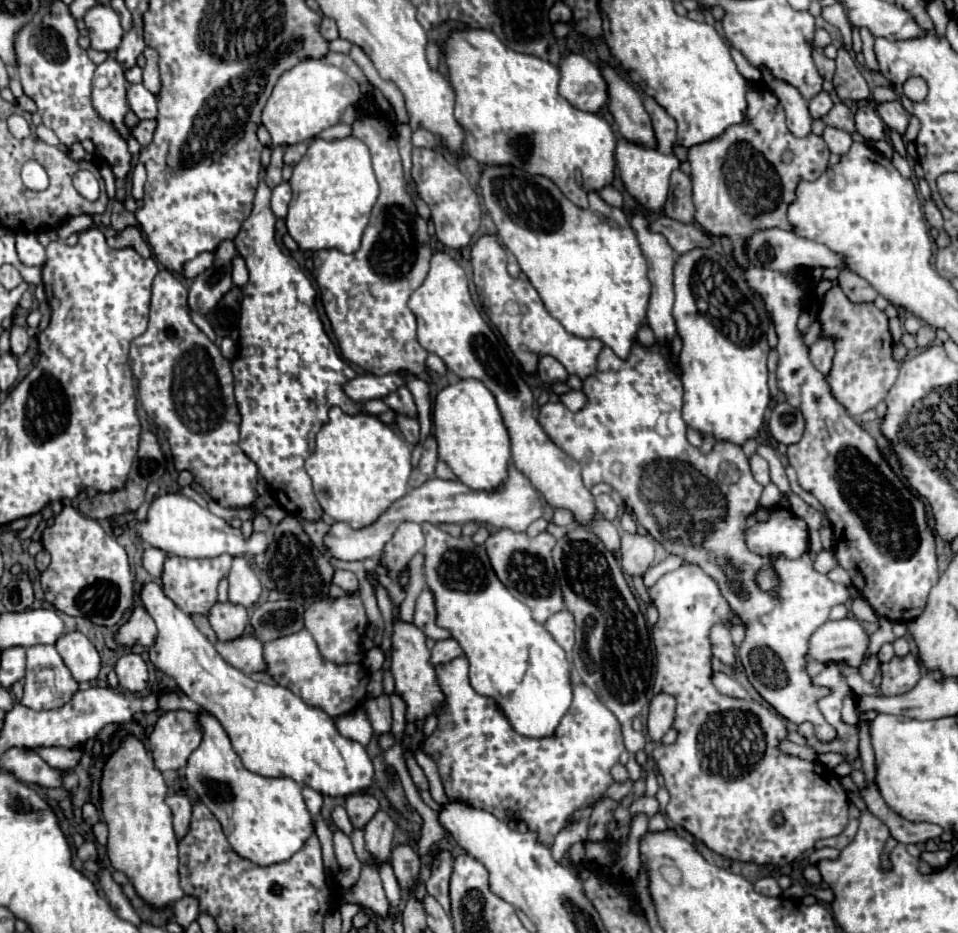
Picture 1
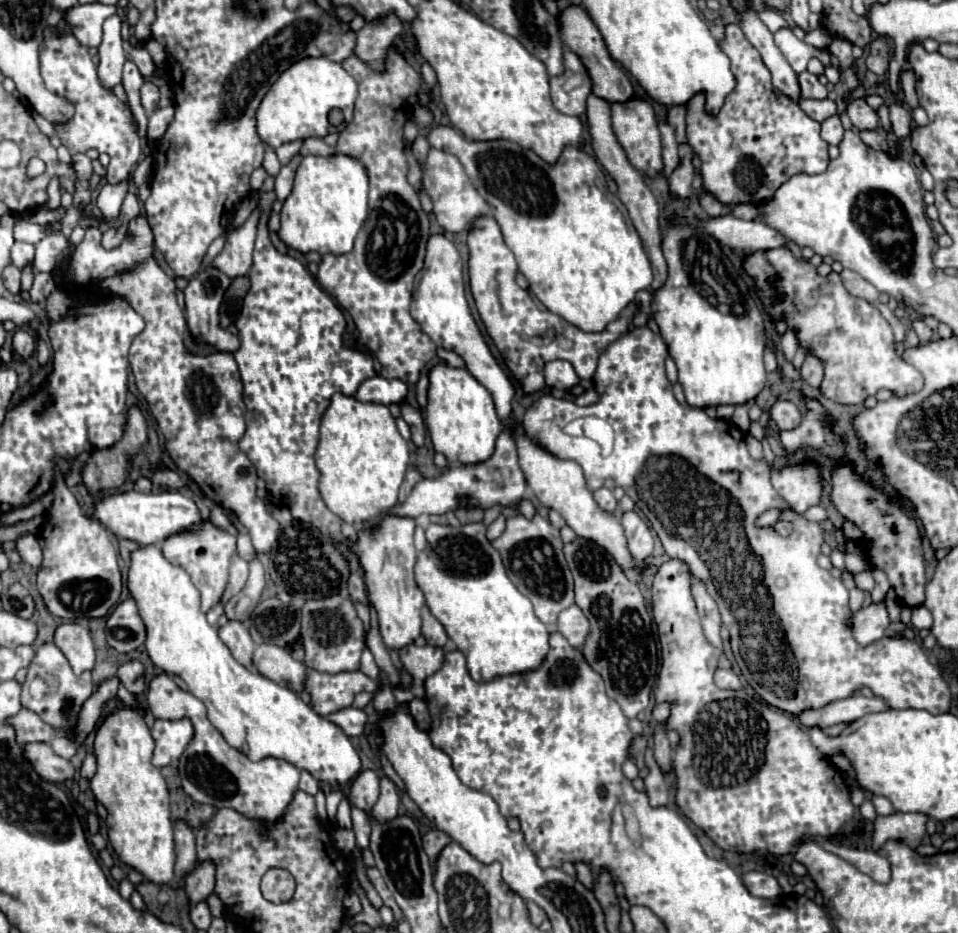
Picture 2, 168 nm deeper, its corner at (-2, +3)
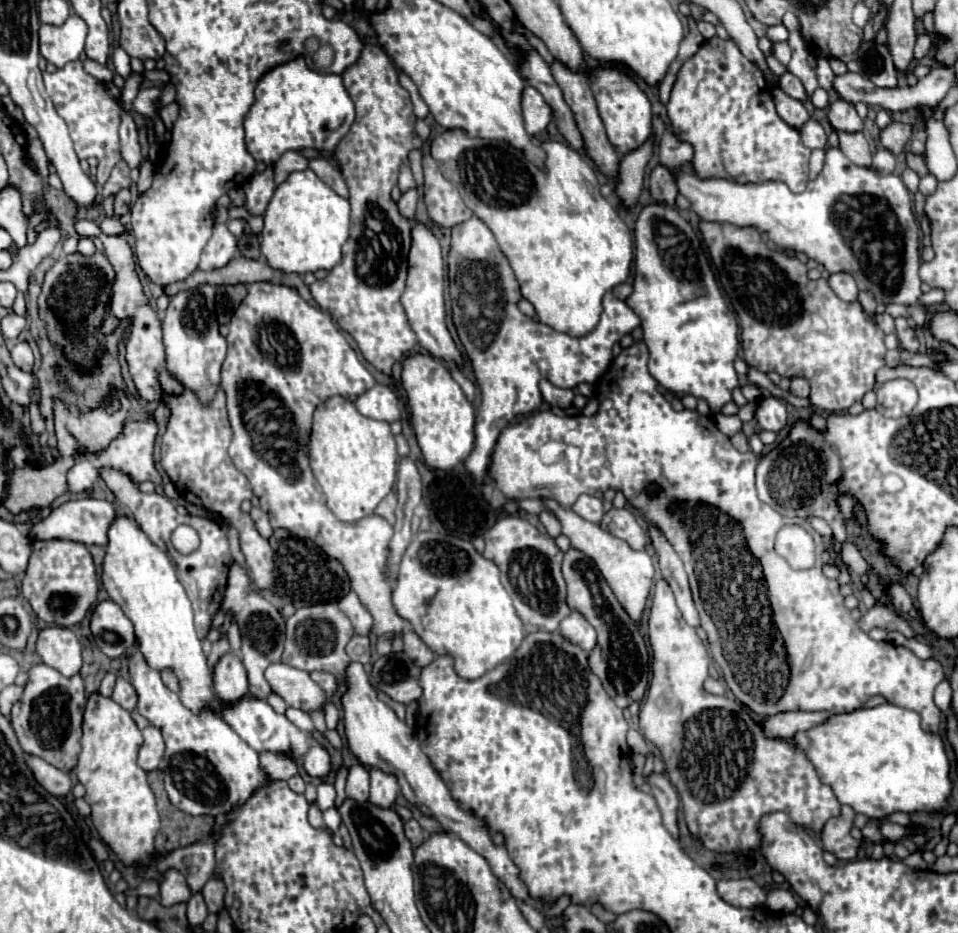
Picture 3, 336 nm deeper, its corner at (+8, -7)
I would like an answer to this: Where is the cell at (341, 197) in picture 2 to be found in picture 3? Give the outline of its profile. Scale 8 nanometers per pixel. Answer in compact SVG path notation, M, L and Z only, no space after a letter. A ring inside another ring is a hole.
M312 170L292 172L274 192L266 212L264 212L264 228L260 232L260 250L266 258L266 262L282 272L296 272L296 274L308 274L316 272L320 268L330 270L340 262L340 250L342 244L348 240L350 230L350 204L348 200L340 198L336 192L332 192Z

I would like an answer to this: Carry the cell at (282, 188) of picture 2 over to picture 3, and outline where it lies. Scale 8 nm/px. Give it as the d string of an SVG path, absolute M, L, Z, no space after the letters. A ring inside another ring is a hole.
M290 150L282 156L282 160L278 160L278 164L274 164L274 180L276 184L282 184L294 170L306 170L306 168L308 158L302 156L300 150Z

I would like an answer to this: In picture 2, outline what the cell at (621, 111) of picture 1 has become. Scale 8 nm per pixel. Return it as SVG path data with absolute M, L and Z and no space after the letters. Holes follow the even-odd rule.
M570 6L564 10L564 14L560 16L560 22L562 22L562 28L560 28L560 34L562 34L562 40L568 44L568 48L572 52L576 52L584 66L588 66L588 74L592 74L592 92L606 100L608 104L616 104L616 102L628 102L632 100L636 94L634 94L634 88L632 88L632 82L630 78L626 76L626 72L620 68L618 62L612 60L612 56L608 54L608 48L604 44L604 38L602 34L598 32L596 24L590 20L590 16L586 14L586 10L582 6Z

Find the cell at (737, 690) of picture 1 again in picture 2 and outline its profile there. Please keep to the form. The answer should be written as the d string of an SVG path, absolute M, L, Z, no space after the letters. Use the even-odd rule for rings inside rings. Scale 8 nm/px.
M716 670L714 682L718 688L728 688L728 690L740 690L742 682L732 670Z

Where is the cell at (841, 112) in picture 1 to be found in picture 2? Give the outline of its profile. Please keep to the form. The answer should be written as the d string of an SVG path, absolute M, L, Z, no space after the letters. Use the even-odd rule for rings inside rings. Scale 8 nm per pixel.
M826 98L826 100L800 100L800 108L816 122L824 122L830 116L836 116L836 102Z

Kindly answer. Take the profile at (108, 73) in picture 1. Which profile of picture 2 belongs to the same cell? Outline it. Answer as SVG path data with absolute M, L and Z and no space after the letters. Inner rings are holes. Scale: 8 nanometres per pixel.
M108 18L104 22L104 40L98 48L98 78L104 88L114 88L122 84L122 66L126 62L126 54L122 48L120 22L120 18Z

